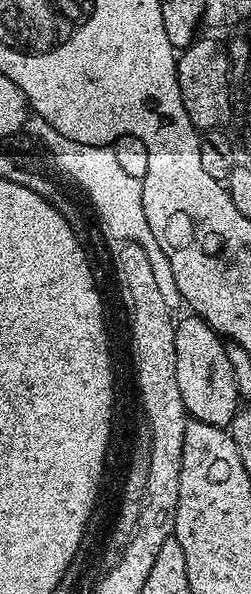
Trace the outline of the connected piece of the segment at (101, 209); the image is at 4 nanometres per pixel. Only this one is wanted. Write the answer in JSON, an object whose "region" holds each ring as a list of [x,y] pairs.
{"region":[[[55,130],[53,135],[55,135],[53,143],[47,143],[47,139],[42,139],[40,144],[53,156],[54,163],[89,196],[89,201],[93,204],[102,227],[105,228],[107,238],[116,240],[118,237],[123,239],[129,237],[135,245],[143,247],[143,251],[147,251],[147,259],[151,259],[151,268],[167,307],[174,311],[180,310],[179,307],[182,308],[183,302],[179,295],[179,287],[175,287],[175,275],[171,275],[171,263],[167,255],[163,255],[159,243],[155,243],[155,235],[151,235],[151,227],[147,227],[147,215],[143,215],[145,186],[142,178],[127,175],[127,171],[123,171],[113,147],[103,143],[97,145],[75,143],[75,139],[67,139],[67,135],[59,135],[59,131]]]}

